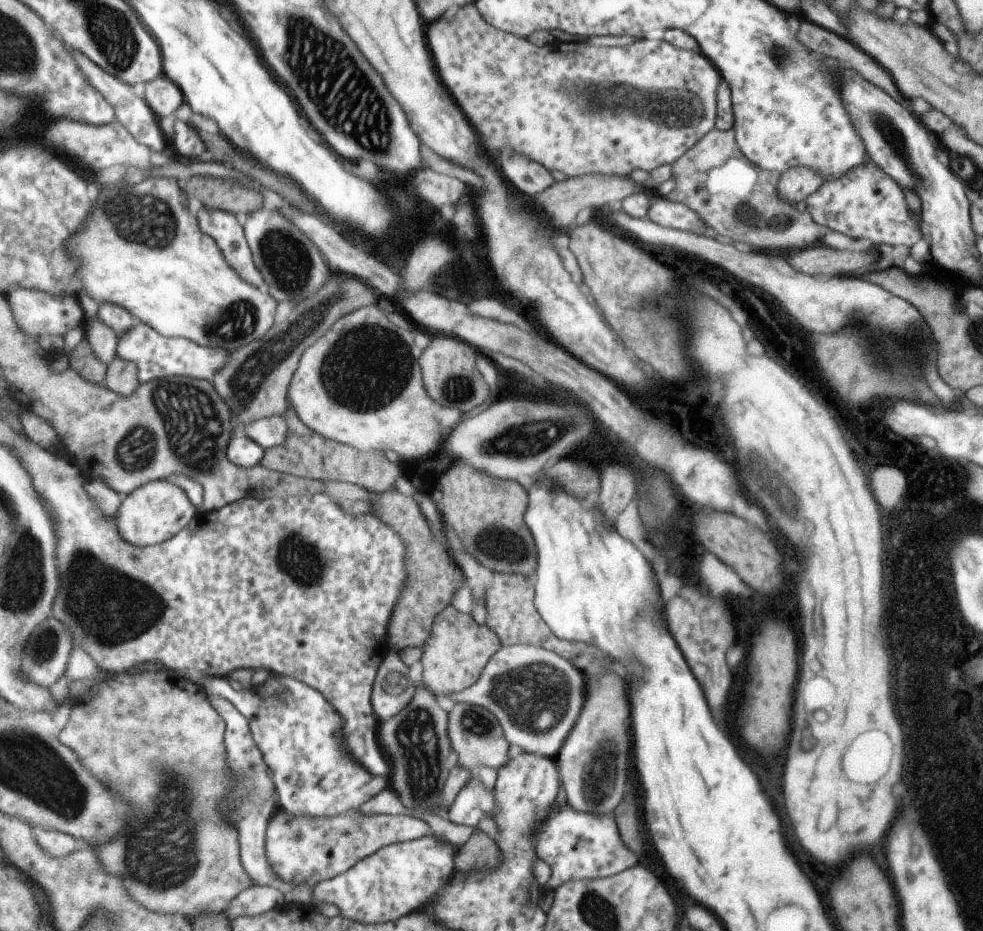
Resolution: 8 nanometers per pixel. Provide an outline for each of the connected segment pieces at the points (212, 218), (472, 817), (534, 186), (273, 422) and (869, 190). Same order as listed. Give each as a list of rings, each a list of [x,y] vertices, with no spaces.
[[[215,207],[201,208],[197,212],[199,228],[211,234],[229,260],[229,264],[241,276],[263,276],[255,259],[243,228],[243,220],[235,213]]]
[[[477,777],[462,785],[449,805],[445,818],[461,826],[477,826],[479,820],[487,818],[491,822],[496,810],[493,790],[486,790]]]
[[[507,154],[501,160],[501,168],[507,172],[507,180],[525,196],[533,196],[555,182],[551,172],[519,154]]]
[[[269,417],[254,420],[247,428],[246,434],[265,450],[284,445],[290,437],[290,427],[283,417]]]
[[[875,164],[867,168],[843,175],[841,179],[831,179],[826,187],[814,192],[806,199],[806,209],[817,224],[831,232],[841,233],[849,238],[865,238],[875,246],[895,246],[901,244],[909,248],[922,238],[920,220],[915,220],[905,205],[900,186]]]

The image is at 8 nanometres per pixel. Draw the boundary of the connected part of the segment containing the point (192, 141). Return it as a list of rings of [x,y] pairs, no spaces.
[[[177,120],[174,124],[173,146],[167,144],[169,149],[182,158],[197,158],[198,160],[207,158],[208,152],[205,143],[199,138],[195,124],[191,124],[187,120]]]

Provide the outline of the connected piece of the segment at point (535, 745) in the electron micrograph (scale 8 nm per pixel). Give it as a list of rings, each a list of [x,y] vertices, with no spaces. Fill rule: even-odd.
[[[533,645],[501,646],[501,648],[495,652],[493,658],[486,664],[485,670],[482,671],[481,678],[477,679],[475,684],[471,684],[471,686],[465,688],[465,690],[451,692],[451,694],[453,694],[454,703],[477,705],[487,709],[493,714],[501,725],[503,734],[509,743],[517,745],[522,751],[531,754],[535,753],[539,756],[549,757],[551,759],[556,756],[558,750],[561,748],[567,733],[571,730],[571,726],[573,726],[573,722],[575,722],[575,718],[577,718],[577,714],[579,714],[579,708],[581,708],[581,704],[583,704],[583,678],[581,678],[581,674],[577,672],[577,668],[573,668],[569,661],[566,661],[564,658],[561,658],[559,655],[556,655],[554,652],[548,651],[547,649]]]

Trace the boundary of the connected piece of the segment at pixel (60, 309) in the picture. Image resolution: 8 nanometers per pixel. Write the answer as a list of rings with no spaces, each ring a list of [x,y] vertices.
[[[25,287],[7,291],[6,295],[10,299],[19,326],[34,338],[43,334],[64,337],[73,327],[86,325],[87,318],[77,296],[51,294],[40,289]]]

